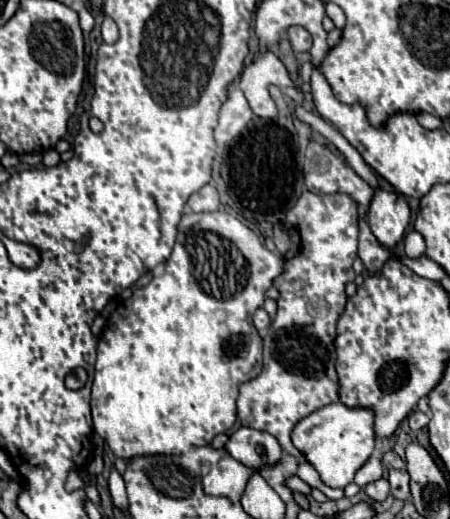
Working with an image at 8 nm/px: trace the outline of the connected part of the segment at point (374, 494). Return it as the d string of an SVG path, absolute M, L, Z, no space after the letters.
M379 479L379 481L373 481L373 483L365 485L363 491L371 501L379 503L379 501L385 501L385 497L389 495L389 483L385 479Z

